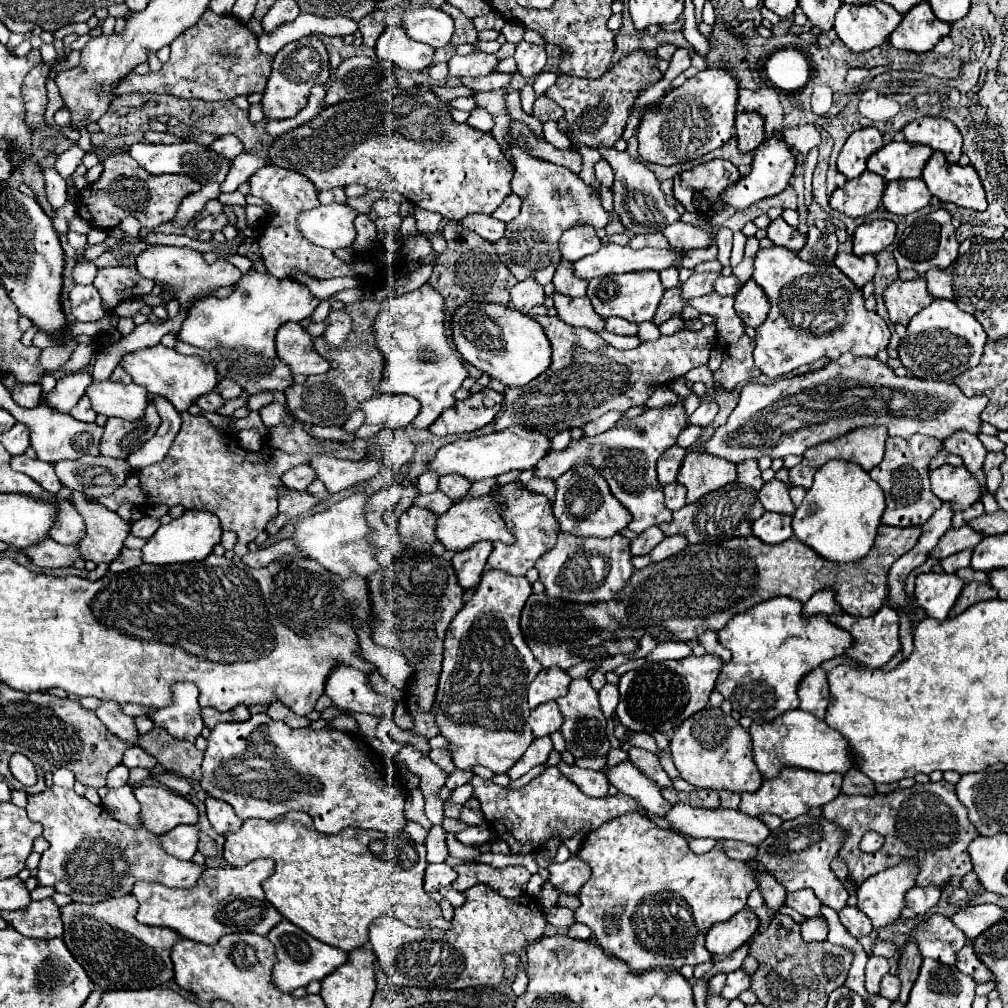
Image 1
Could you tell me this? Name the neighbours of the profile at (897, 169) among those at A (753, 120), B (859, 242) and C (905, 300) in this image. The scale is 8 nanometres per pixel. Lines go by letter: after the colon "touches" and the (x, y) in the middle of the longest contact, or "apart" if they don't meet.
A: apart
B: apart
C: apart

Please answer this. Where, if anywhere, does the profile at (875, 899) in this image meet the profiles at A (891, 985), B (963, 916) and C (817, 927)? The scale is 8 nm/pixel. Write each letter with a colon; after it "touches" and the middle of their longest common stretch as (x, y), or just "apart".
A: apart
B: apart
C: apart

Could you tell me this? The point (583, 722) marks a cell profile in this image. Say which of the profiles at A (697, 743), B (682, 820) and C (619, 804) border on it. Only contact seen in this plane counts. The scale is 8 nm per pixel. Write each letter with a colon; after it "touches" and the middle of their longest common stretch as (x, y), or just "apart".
A: apart
B: apart
C: apart

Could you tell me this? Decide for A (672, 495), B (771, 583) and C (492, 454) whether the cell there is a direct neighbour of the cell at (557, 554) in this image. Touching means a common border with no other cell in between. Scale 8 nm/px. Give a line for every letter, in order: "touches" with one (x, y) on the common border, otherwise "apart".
A: apart
B: touches (593, 603)
C: apart

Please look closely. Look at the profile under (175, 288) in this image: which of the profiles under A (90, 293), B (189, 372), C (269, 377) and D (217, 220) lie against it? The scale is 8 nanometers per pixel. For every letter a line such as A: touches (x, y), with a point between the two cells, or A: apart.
A: apart
B: apart
C: touches (197, 301)
D: apart

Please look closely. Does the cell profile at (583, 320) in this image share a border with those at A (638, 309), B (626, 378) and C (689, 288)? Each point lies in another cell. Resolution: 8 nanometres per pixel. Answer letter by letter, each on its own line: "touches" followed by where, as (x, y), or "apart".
A: touches (594, 308)
B: touches (575, 326)
C: apart

